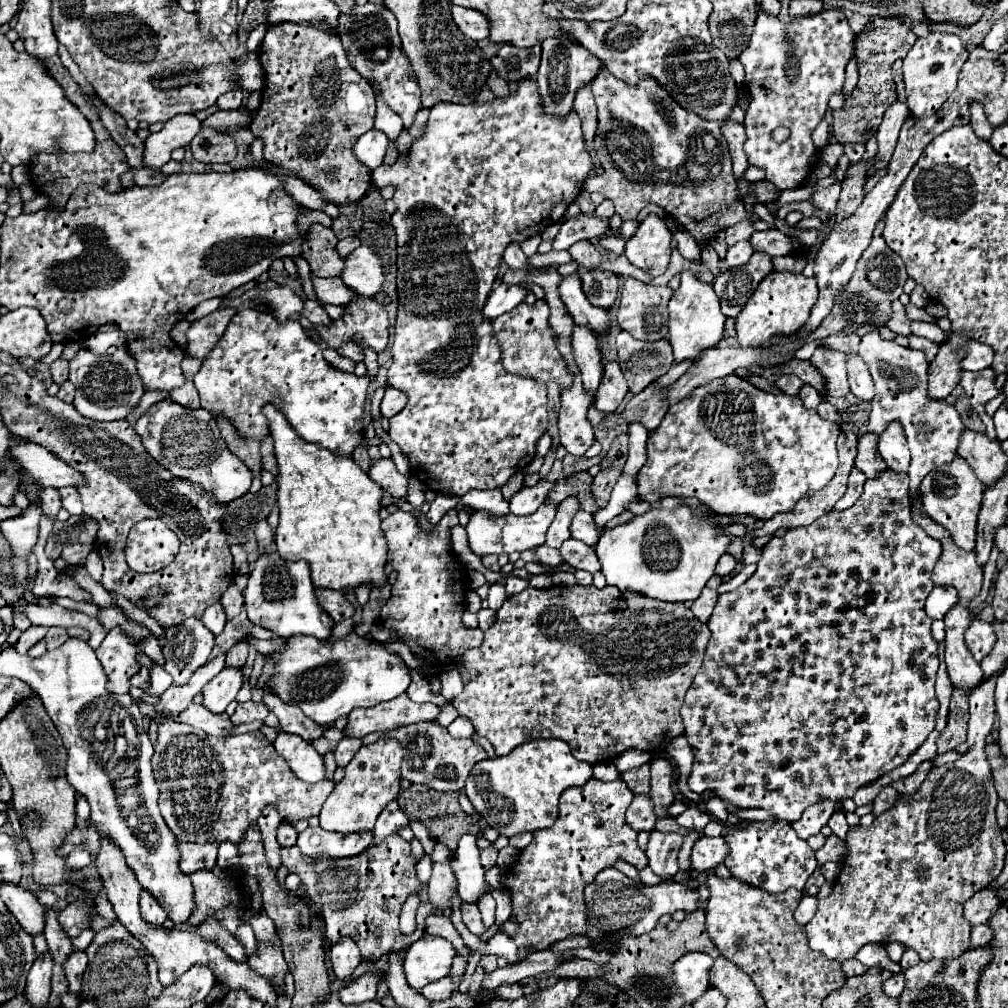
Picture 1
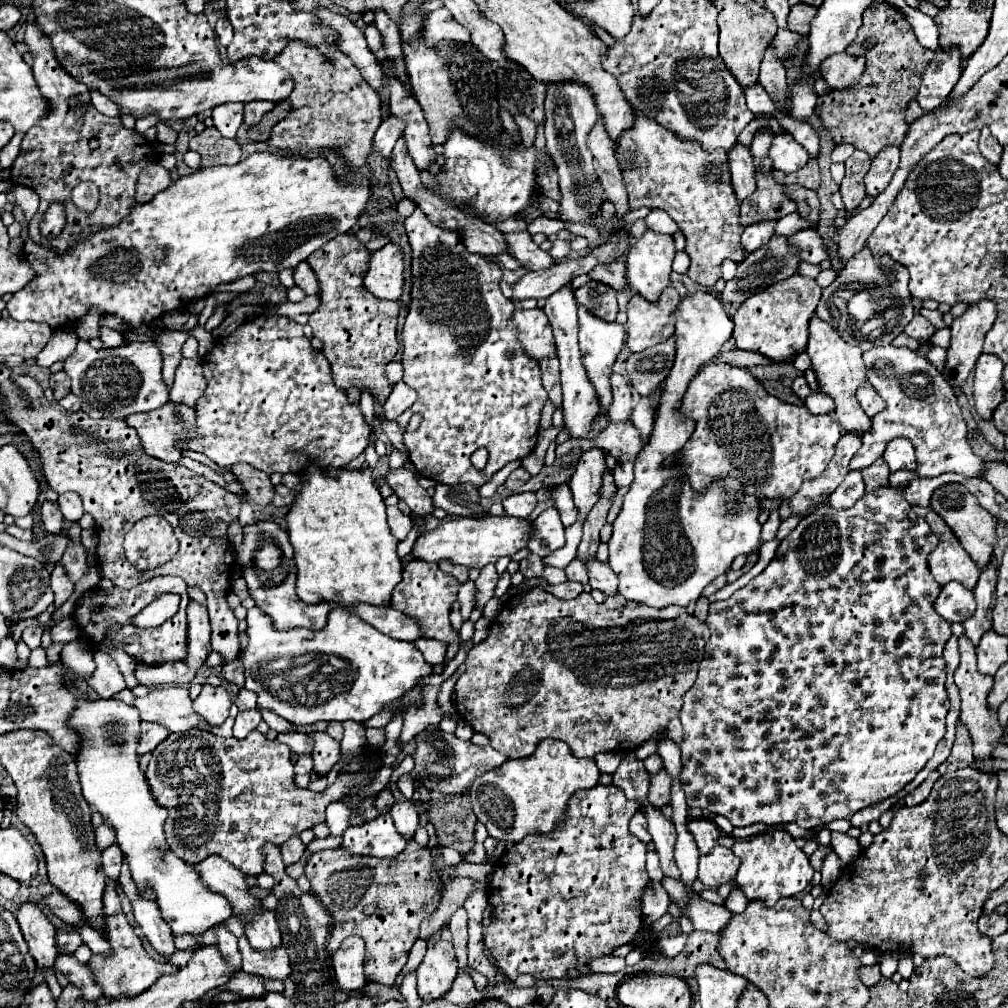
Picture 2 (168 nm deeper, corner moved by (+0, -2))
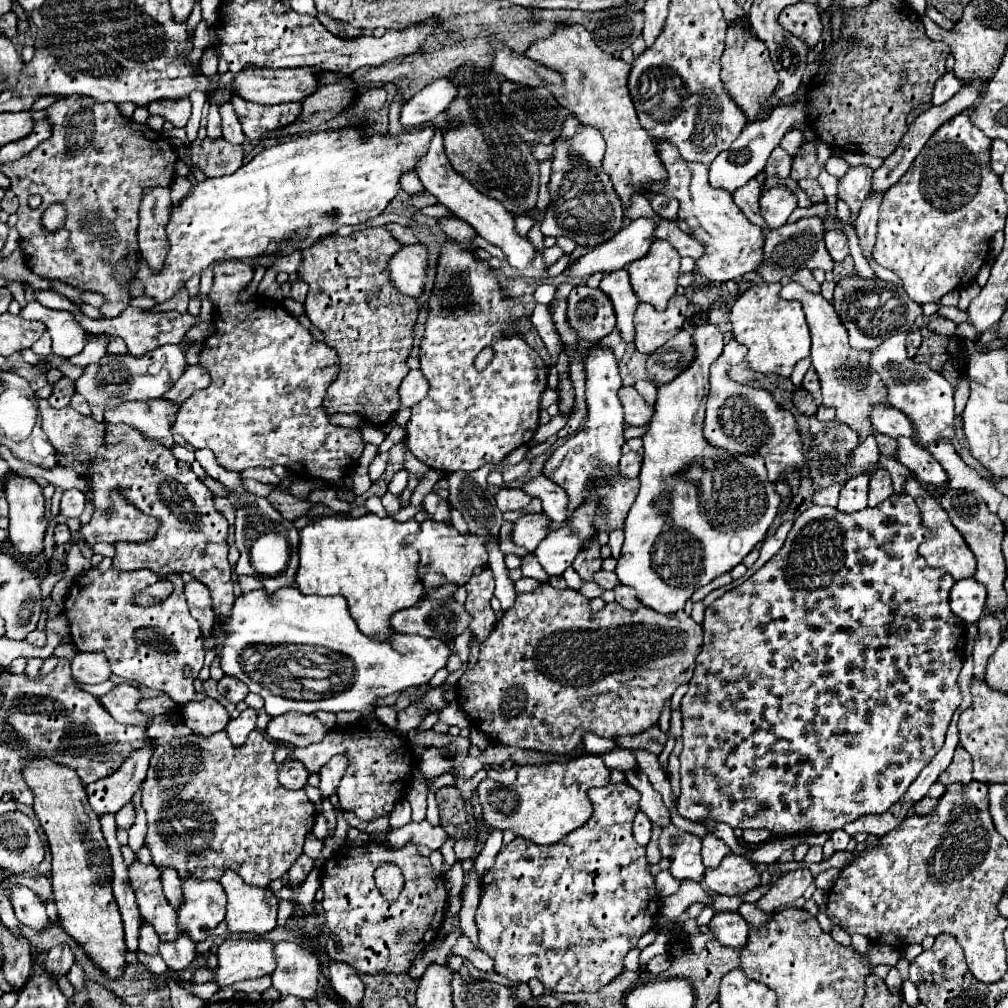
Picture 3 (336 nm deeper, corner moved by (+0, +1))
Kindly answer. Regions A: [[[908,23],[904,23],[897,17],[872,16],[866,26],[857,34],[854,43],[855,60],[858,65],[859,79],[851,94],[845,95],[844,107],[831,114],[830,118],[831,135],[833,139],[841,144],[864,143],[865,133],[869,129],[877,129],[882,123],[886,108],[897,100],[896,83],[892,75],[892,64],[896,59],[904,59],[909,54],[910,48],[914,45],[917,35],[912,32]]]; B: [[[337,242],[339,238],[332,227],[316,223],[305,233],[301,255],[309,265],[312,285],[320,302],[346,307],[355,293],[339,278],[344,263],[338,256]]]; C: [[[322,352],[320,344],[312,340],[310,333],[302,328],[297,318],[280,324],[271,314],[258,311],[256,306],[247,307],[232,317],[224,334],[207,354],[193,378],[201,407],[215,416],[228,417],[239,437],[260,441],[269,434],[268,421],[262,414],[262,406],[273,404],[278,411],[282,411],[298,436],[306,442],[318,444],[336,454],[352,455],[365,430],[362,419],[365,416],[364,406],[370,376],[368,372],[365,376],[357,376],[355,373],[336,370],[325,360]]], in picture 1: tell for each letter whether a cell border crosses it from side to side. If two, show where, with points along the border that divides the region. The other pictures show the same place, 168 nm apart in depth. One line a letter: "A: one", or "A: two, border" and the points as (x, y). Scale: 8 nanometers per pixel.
A: one
B: two, border (311, 275), (325, 276), (338, 277)
C: one

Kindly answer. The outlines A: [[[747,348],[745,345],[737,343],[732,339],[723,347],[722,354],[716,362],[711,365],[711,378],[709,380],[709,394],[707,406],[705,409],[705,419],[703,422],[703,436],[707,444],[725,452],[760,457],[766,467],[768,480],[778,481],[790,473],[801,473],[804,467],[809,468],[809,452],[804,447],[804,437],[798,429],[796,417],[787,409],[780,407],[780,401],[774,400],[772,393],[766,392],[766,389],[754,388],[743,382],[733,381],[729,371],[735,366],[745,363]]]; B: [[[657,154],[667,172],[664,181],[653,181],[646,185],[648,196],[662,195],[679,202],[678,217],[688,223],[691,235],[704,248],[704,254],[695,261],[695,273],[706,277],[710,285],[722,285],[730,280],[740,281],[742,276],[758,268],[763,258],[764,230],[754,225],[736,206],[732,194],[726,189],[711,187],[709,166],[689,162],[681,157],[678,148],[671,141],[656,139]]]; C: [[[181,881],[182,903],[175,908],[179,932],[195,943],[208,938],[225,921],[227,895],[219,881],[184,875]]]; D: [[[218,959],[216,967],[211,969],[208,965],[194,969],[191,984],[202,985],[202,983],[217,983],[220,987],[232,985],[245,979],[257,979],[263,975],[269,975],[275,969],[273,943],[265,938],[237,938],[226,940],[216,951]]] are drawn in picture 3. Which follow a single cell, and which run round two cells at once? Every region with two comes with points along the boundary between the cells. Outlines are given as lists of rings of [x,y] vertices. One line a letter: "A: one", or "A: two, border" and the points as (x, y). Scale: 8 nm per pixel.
A: one
B: one
C: one
D: one

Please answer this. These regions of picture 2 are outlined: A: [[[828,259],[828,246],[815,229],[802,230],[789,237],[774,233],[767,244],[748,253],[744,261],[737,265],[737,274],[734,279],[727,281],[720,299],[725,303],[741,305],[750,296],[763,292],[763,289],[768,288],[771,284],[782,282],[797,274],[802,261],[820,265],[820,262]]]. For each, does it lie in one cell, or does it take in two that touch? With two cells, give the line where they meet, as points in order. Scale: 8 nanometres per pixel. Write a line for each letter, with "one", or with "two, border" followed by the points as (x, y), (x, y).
A: two, border (788, 237), (787, 240), (798, 251), (798, 256), (802, 260)

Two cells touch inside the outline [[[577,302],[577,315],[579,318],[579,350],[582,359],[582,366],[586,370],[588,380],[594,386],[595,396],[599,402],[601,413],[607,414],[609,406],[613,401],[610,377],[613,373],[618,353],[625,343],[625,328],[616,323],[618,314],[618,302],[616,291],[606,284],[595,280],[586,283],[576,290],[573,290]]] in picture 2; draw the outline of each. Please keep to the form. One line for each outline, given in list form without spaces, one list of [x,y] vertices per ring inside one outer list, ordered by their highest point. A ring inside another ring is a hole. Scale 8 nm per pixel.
[[[595,280],[586,283],[576,290],[573,290],[577,305],[586,308],[598,319],[614,322],[618,314],[618,302],[616,291],[606,284],[601,284]]]
[[[577,305],[577,315],[579,318],[579,350],[582,359],[582,366],[586,370],[588,380],[594,386],[595,396],[599,402],[601,413],[607,414],[609,406],[613,401],[613,393],[611,388],[610,377],[613,373],[618,353],[622,350],[625,343],[625,328],[614,322],[598,319],[592,313],[587,312],[586,308]]]

